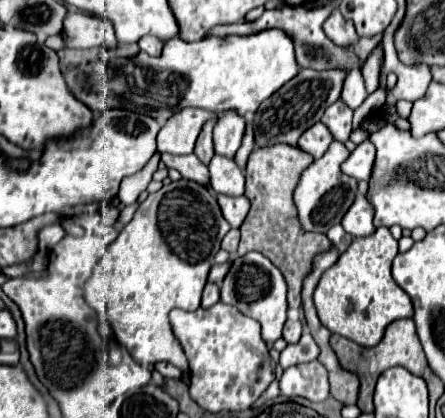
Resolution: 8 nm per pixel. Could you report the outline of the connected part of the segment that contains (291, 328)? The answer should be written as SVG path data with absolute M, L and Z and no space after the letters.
M288 320L284 324L284 330L282 330L282 338L288 342L288 344L294 344L300 340L300 334L302 334L302 322L298 320Z

